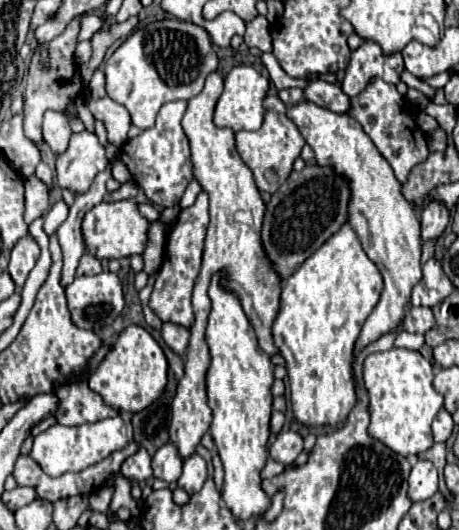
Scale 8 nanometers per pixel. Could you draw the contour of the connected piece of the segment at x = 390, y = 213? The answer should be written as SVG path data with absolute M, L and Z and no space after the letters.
M300 102L288 108L288 118L298 126L306 144L314 150L318 166L334 166L336 174L342 174L350 186L348 224L356 230L364 252L378 266L384 278L384 290L380 302L362 326L362 332L354 346L354 358L372 342L396 330L406 316L412 288L422 280L422 240L420 220L410 202L402 198L402 184L396 180L392 166L378 154L374 142L362 132L360 124L348 114L336 114L312 102Z

